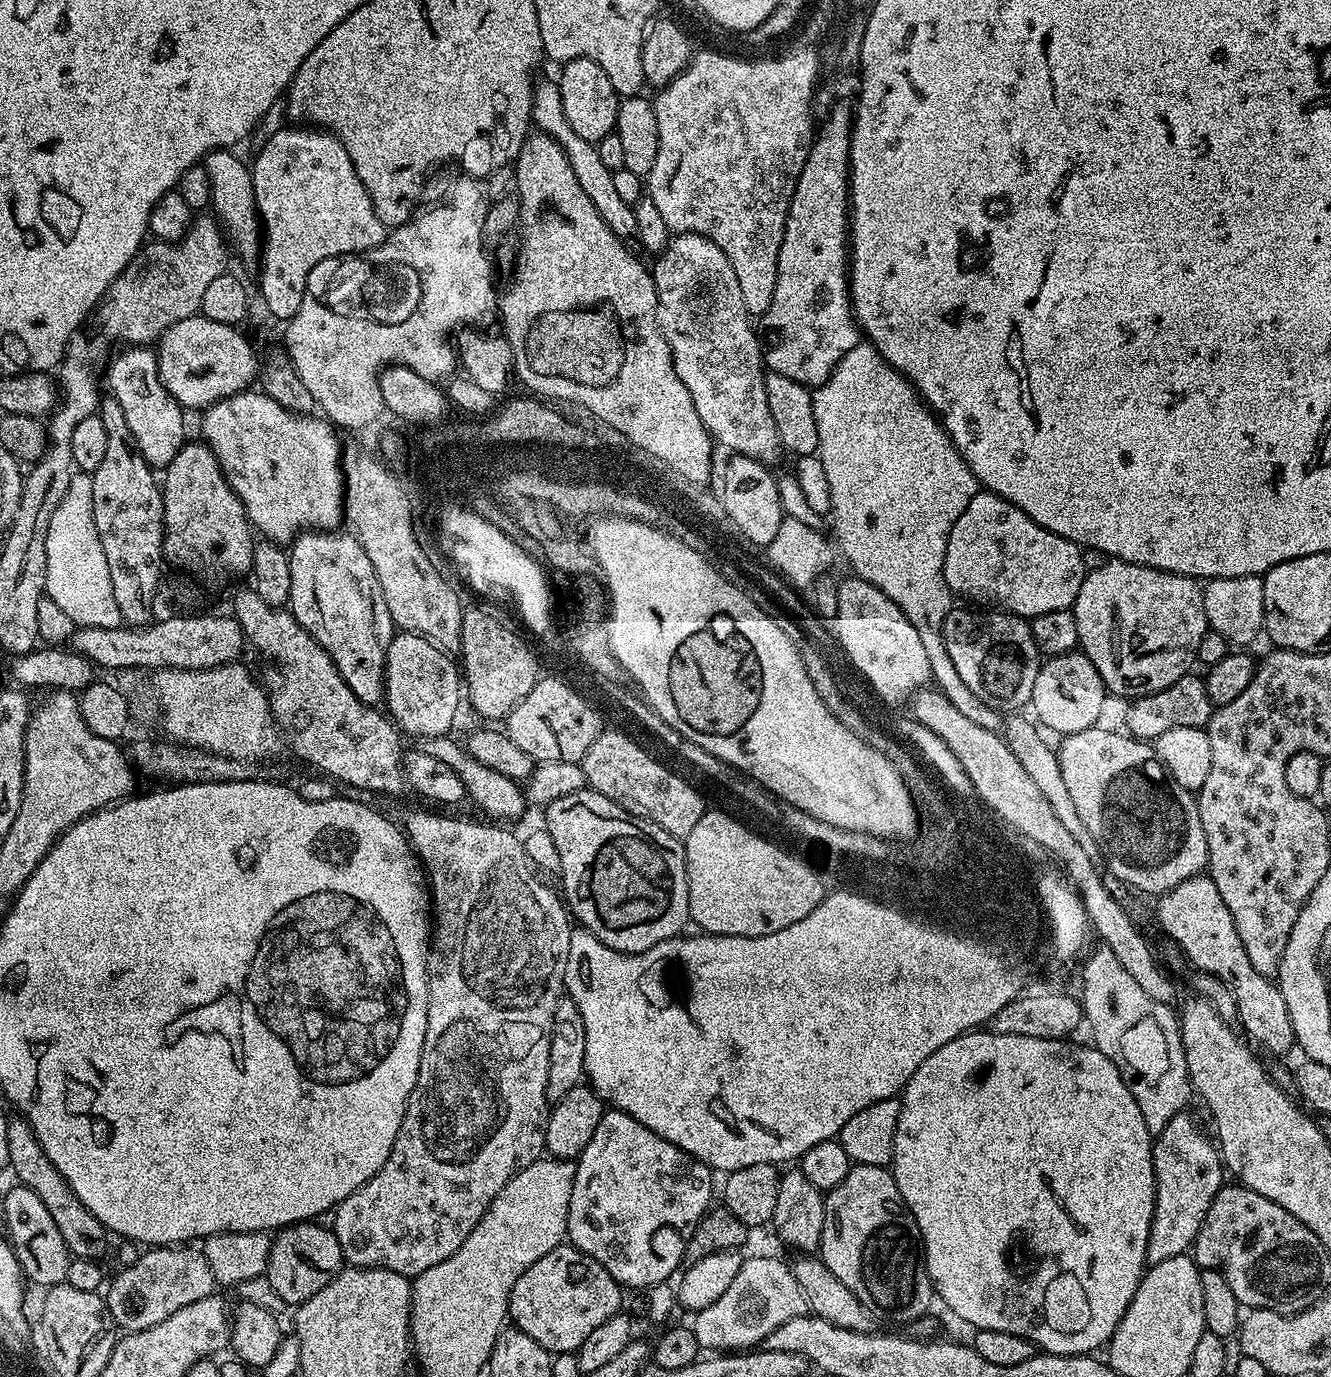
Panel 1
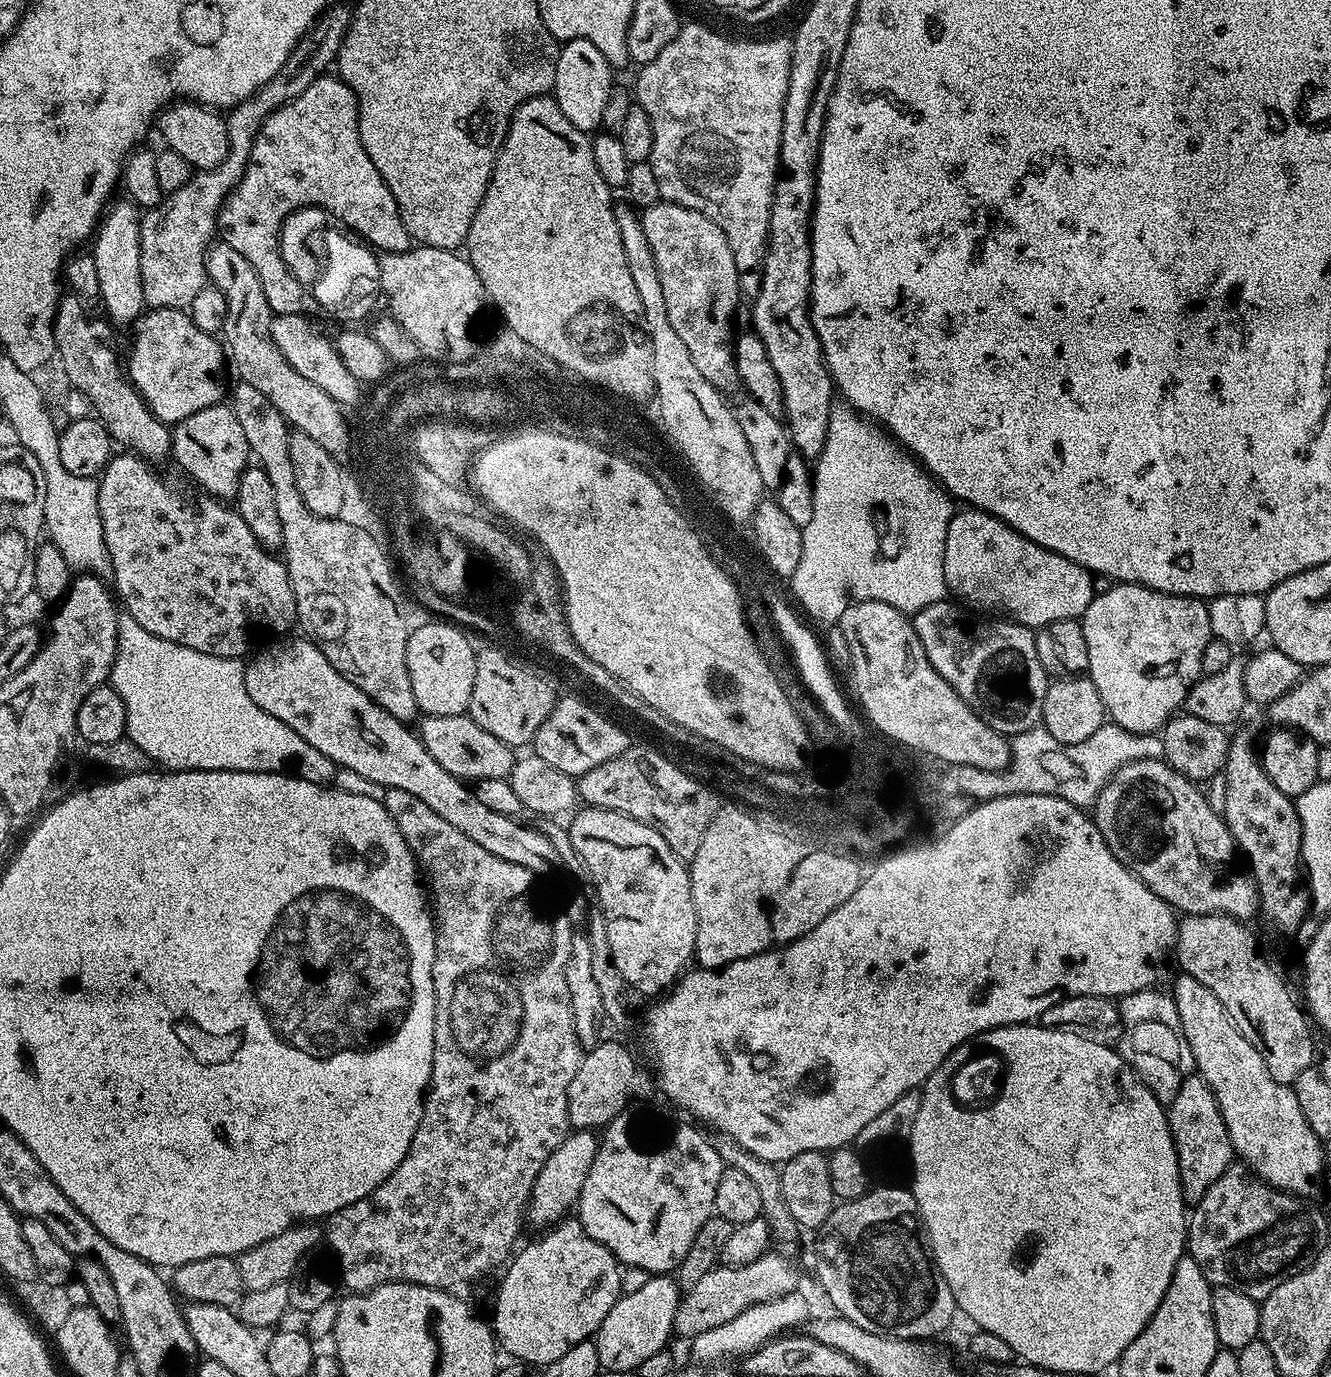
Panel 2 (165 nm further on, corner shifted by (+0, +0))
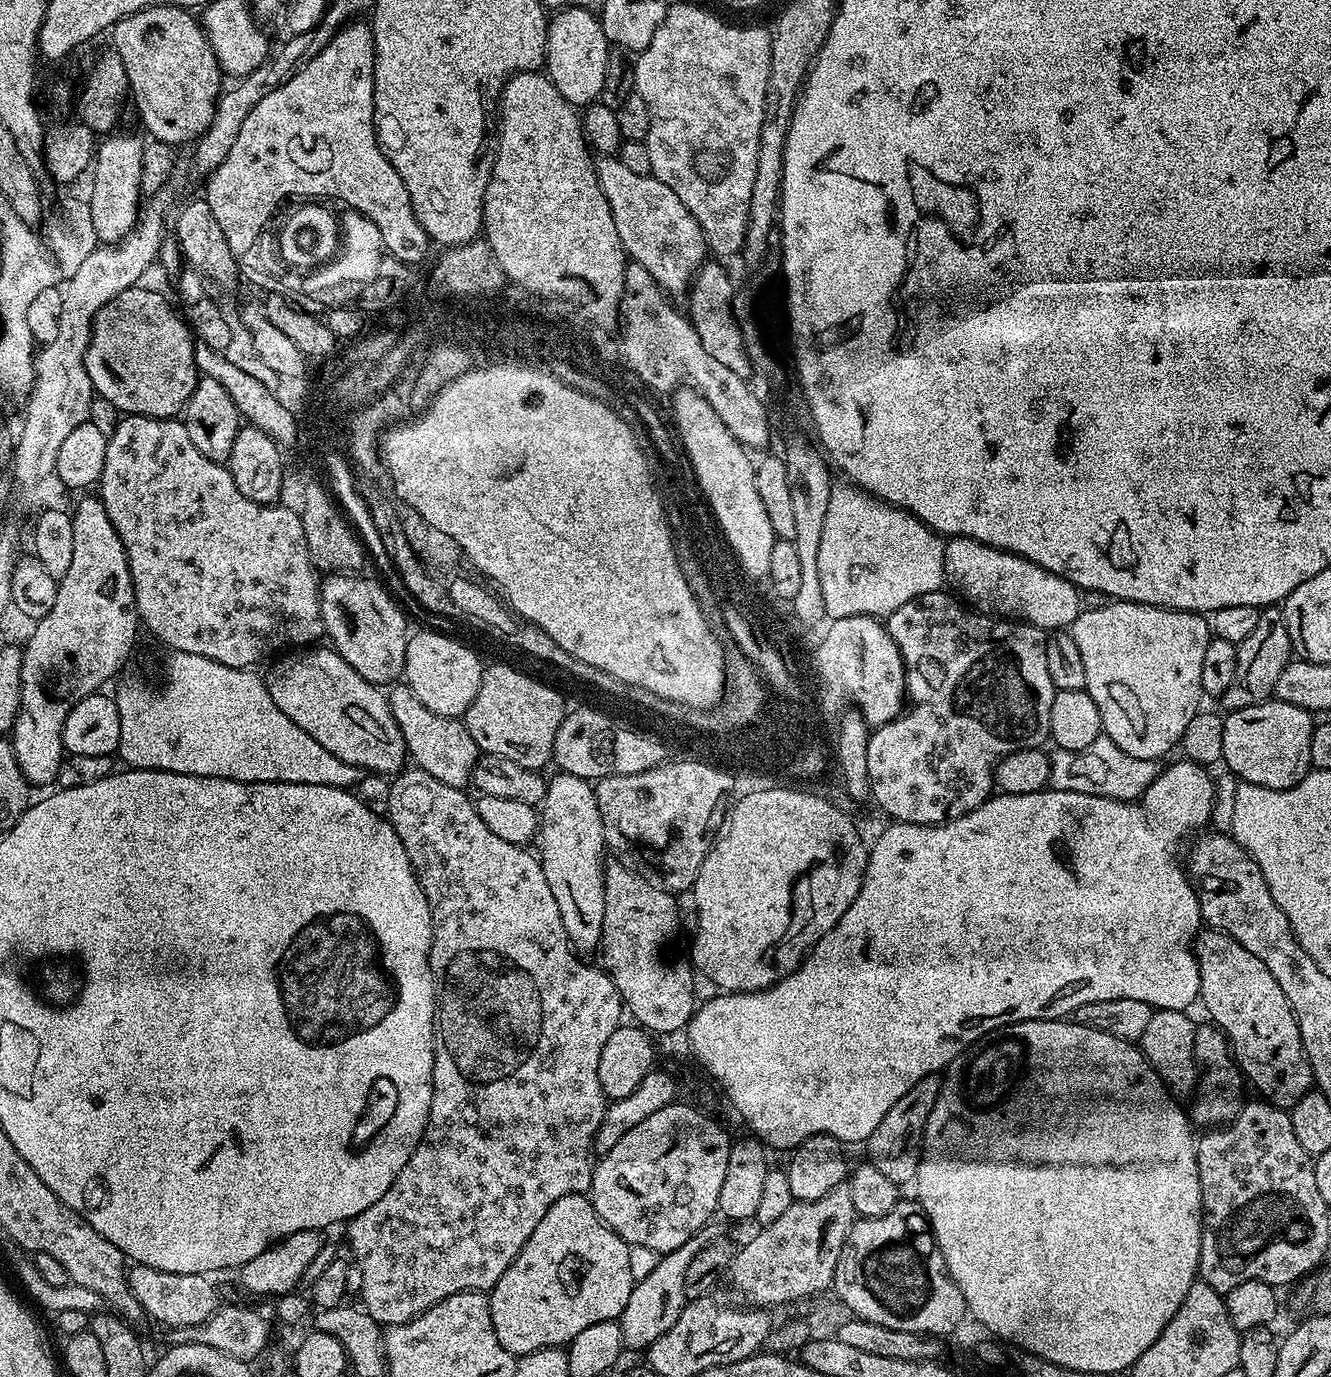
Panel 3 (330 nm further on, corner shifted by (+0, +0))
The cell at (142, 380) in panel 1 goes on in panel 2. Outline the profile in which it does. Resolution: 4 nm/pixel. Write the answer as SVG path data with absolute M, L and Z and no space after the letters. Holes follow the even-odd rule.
M124 198L118 200L105 211L99 221L94 233L96 245L90 248L90 255L94 258L94 270L98 270L99 303L104 304L105 310L108 311L107 319L116 326L119 324L132 326L140 319L146 308L142 290L140 216L135 204Z

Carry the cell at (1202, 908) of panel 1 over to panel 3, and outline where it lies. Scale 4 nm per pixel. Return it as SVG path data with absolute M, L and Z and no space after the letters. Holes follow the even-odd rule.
M1201 931L1194 945L1200 971L1199 1003L1209 1012L1211 1023L1224 1031L1232 1055L1247 1083L1257 1088L1267 1103L1291 1110L1313 1087L1312 1068L1304 1054L1298 1022L1278 982L1262 958L1254 958L1227 931Z

